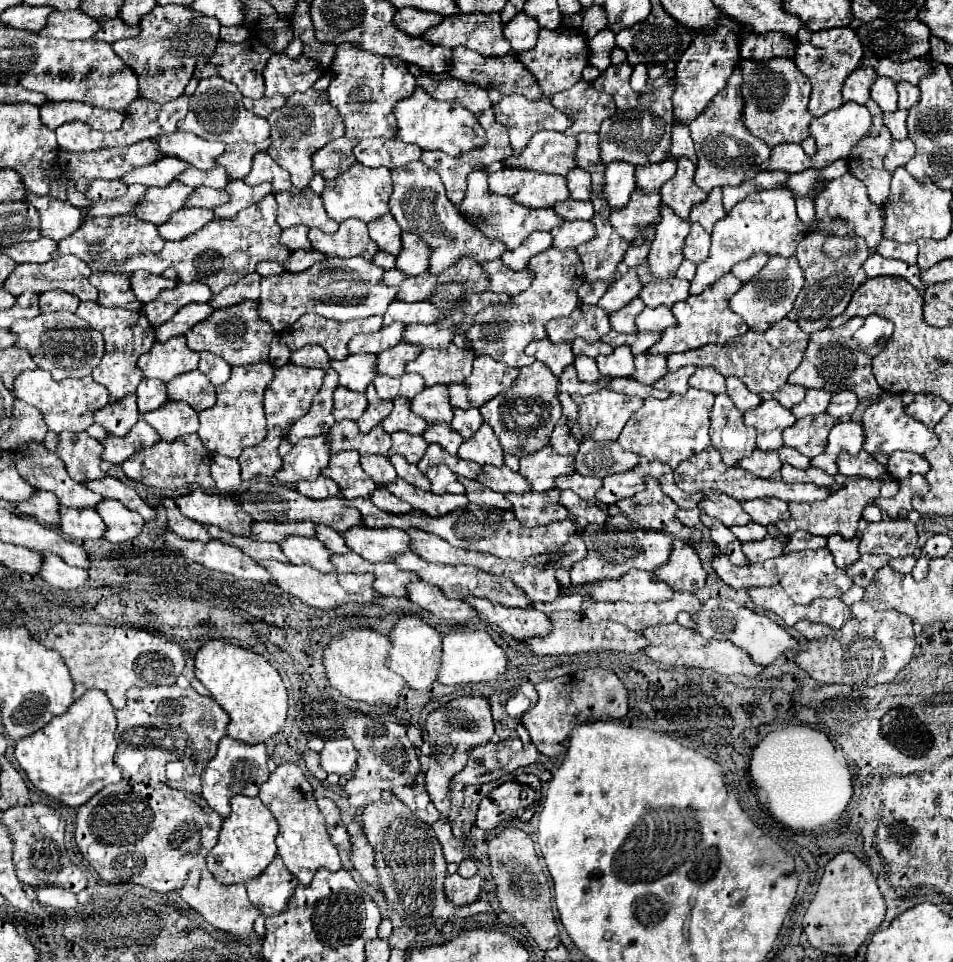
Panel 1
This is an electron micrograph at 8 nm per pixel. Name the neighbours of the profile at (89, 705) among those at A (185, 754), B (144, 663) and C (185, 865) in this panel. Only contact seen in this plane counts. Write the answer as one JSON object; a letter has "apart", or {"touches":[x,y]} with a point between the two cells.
{"A":{"touches":[116,745]},"B":{"touches":[106,696]},"C":{"touches":[99,791]}}

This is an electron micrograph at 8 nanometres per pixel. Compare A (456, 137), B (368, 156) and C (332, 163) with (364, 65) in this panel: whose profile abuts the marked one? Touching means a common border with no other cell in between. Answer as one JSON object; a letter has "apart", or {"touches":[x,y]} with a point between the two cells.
{"A":{"touches":[393,109]},"B":{"touches":[377,137]},"C":{"touches":[350,137]}}

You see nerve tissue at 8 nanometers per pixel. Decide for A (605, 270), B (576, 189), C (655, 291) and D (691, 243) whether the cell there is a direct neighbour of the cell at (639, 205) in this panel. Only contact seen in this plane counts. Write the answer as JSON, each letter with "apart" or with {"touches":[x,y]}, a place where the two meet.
{"A":{"touches":[614,229]},"B":"apart","C":"apart","D":"apart"}

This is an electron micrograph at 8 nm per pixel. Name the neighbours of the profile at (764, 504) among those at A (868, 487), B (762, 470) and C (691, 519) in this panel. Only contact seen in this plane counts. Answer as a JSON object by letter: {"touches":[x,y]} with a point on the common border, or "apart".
{"A":{"touches":[789,511]},"B":"apart","C":"apart"}

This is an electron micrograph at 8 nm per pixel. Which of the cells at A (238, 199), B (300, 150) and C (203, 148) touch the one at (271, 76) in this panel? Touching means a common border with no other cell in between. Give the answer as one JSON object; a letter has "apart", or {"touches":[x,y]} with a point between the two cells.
{"A":"apart","B":{"touches":[300,92]},"C":"apart"}

